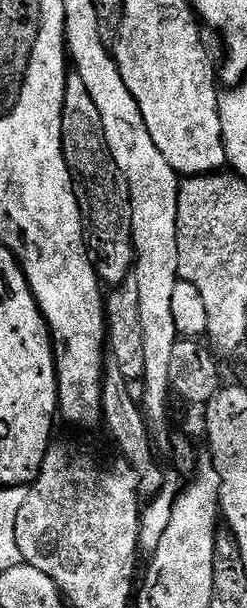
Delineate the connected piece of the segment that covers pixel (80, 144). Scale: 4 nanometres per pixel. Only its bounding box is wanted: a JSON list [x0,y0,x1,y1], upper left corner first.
[62,74,136,285]

